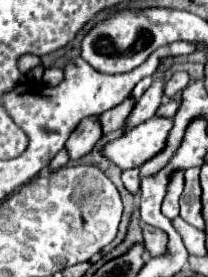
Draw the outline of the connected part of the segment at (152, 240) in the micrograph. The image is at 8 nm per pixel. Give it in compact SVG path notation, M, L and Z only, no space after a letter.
M141 223L141 229L143 229L143 239L145 239L145 249L149 249L149 255L151 257L163 255L165 245L167 245L167 233L147 223Z

